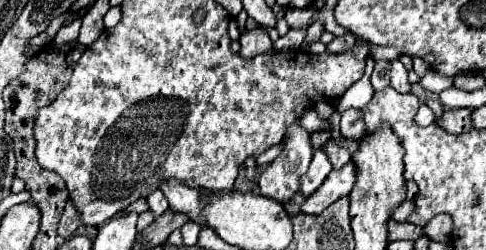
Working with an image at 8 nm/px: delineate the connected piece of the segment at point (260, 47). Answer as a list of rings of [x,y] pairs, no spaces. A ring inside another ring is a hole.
[[[256,27],[254,31],[244,31],[240,35],[240,57],[248,59],[248,57],[256,57],[260,53],[268,53],[272,49],[272,39],[268,37],[266,31],[262,31],[260,27]]]

